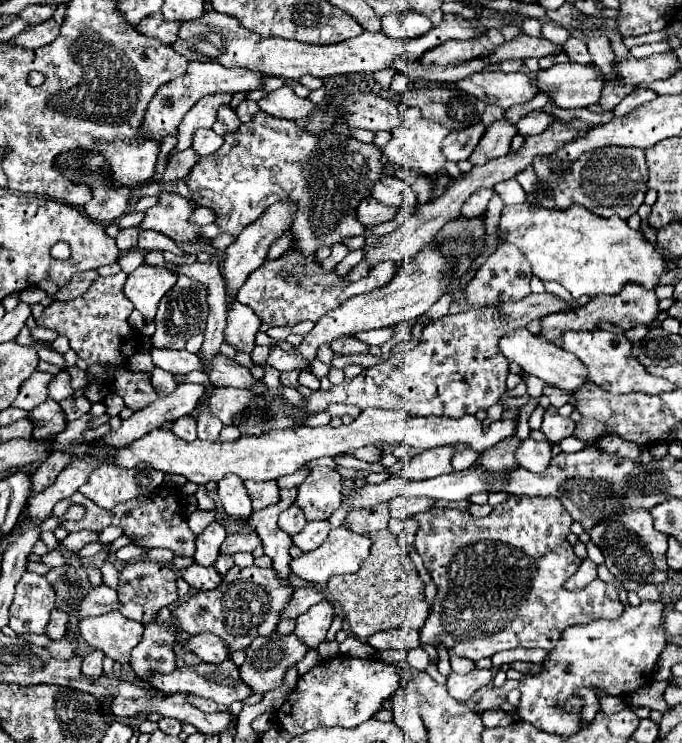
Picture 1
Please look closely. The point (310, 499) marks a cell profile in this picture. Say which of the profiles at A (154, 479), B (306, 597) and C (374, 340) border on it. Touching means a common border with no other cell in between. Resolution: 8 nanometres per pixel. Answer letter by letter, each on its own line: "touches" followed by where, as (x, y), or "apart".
A: apart
B: apart
C: apart

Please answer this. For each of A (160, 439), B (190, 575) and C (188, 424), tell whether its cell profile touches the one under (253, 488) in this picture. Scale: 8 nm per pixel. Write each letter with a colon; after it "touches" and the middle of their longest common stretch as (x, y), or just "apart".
A: touches (259, 481)
B: apart
C: apart

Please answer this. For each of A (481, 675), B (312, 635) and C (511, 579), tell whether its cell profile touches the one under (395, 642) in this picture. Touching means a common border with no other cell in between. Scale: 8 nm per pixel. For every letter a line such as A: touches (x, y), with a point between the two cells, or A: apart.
A: apart
B: apart
C: touches (419, 638)

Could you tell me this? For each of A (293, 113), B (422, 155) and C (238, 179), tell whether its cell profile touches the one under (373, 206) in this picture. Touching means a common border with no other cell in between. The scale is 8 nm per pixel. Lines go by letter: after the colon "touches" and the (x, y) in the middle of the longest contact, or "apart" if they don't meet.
A: apart
B: apart
C: touches (357, 212)

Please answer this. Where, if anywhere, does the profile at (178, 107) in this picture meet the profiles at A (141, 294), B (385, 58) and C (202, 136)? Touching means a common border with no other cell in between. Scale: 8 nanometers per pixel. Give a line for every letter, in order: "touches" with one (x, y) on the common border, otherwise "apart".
A: apart
B: touches (229, 67)
C: apart

